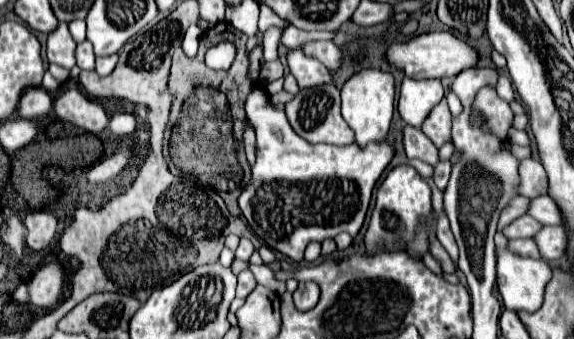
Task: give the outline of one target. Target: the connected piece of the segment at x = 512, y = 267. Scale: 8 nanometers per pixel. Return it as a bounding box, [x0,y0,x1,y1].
[495,231,551,311]

